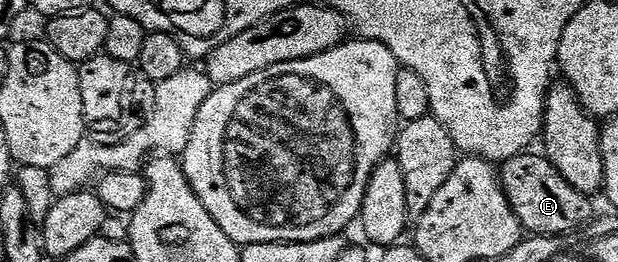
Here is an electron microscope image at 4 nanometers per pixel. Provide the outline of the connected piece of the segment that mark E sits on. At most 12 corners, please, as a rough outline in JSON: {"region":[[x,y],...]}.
{"region":[[545,155],[500,164],[500,183],[531,236],[567,236],[595,215]]}

